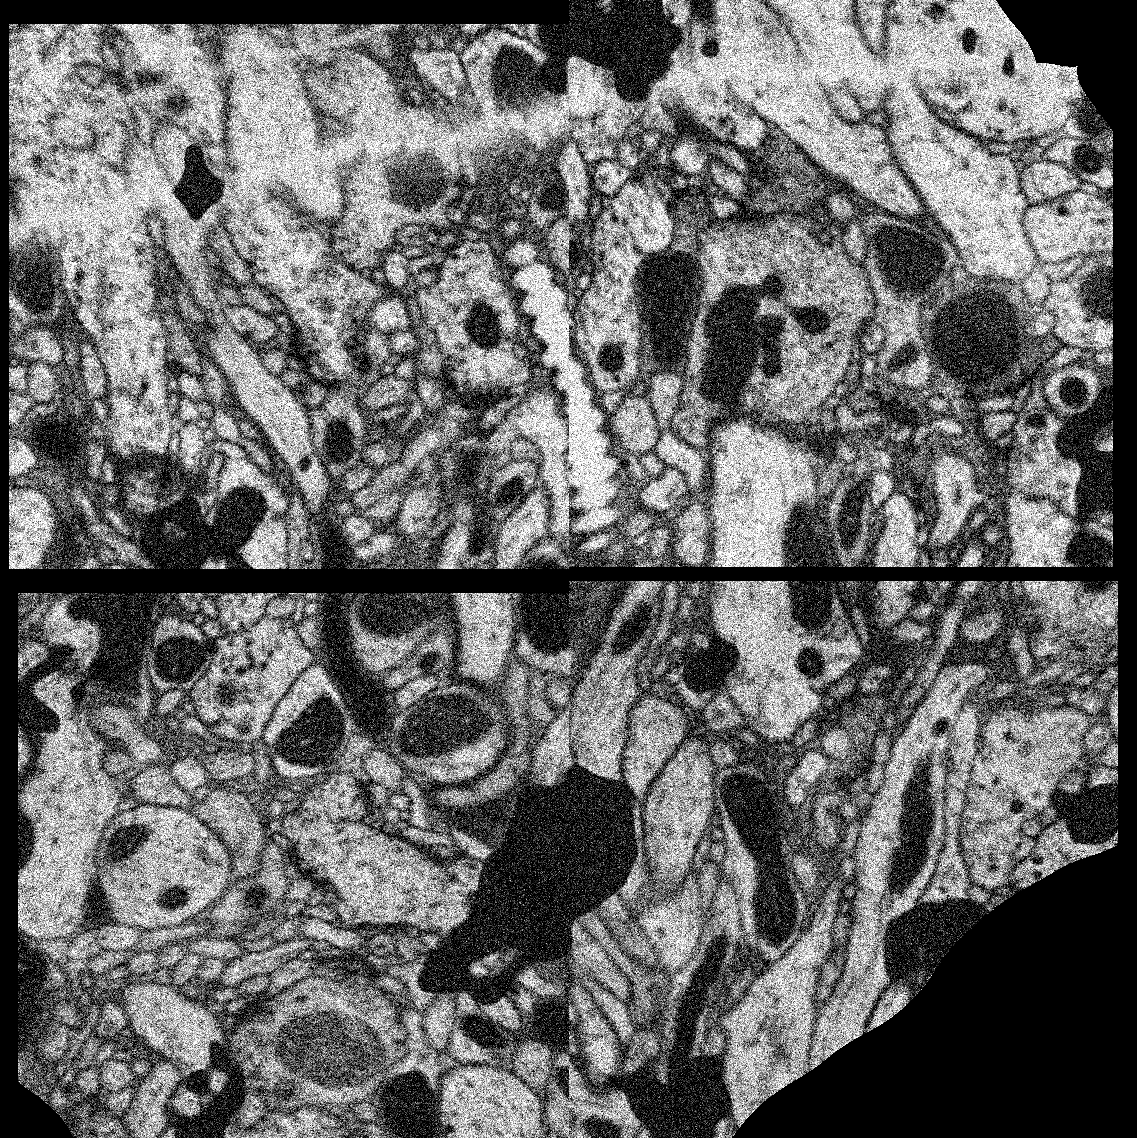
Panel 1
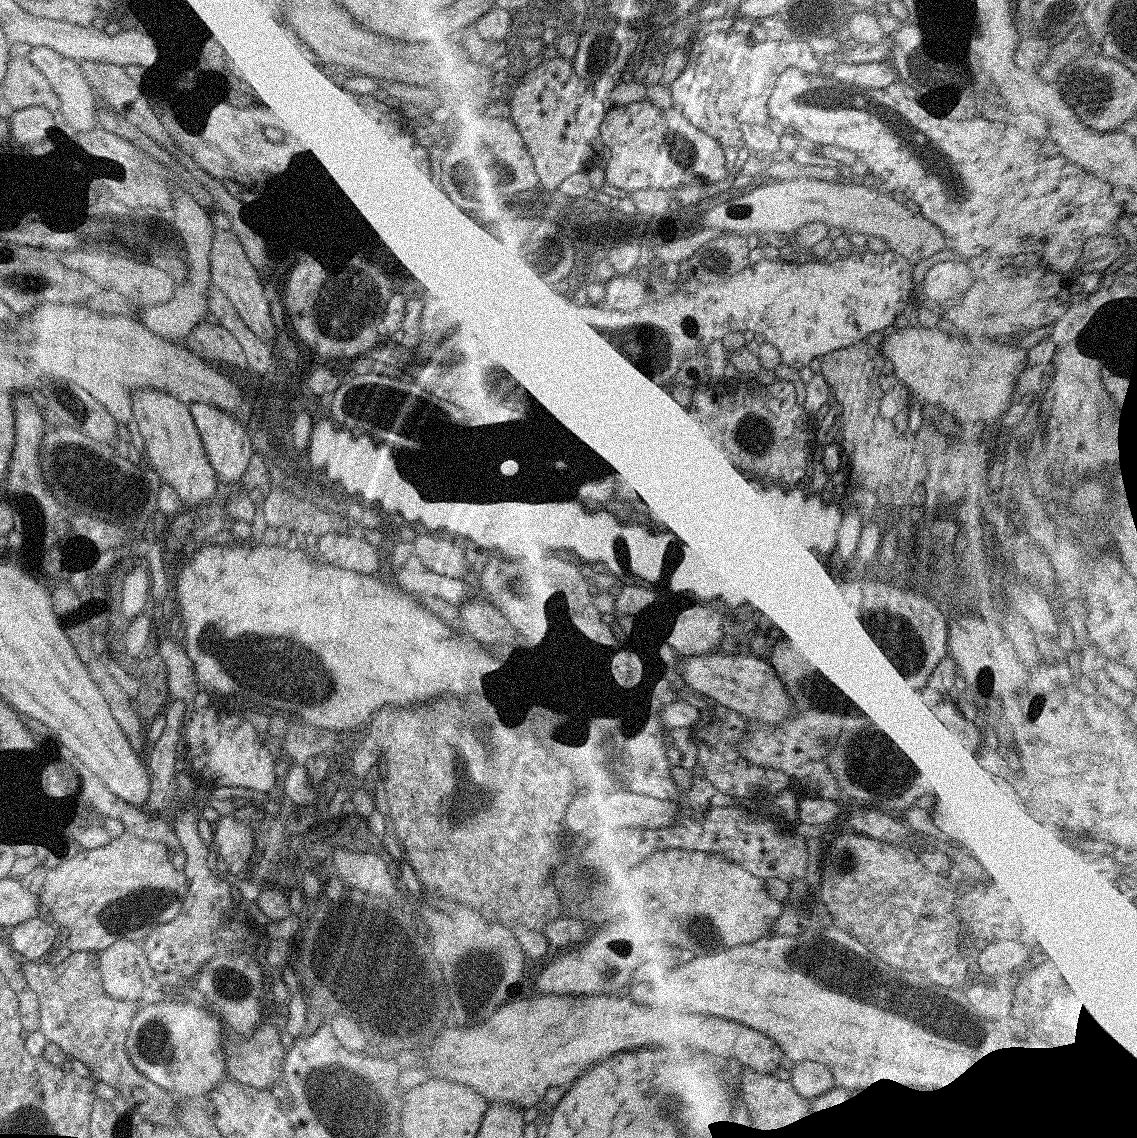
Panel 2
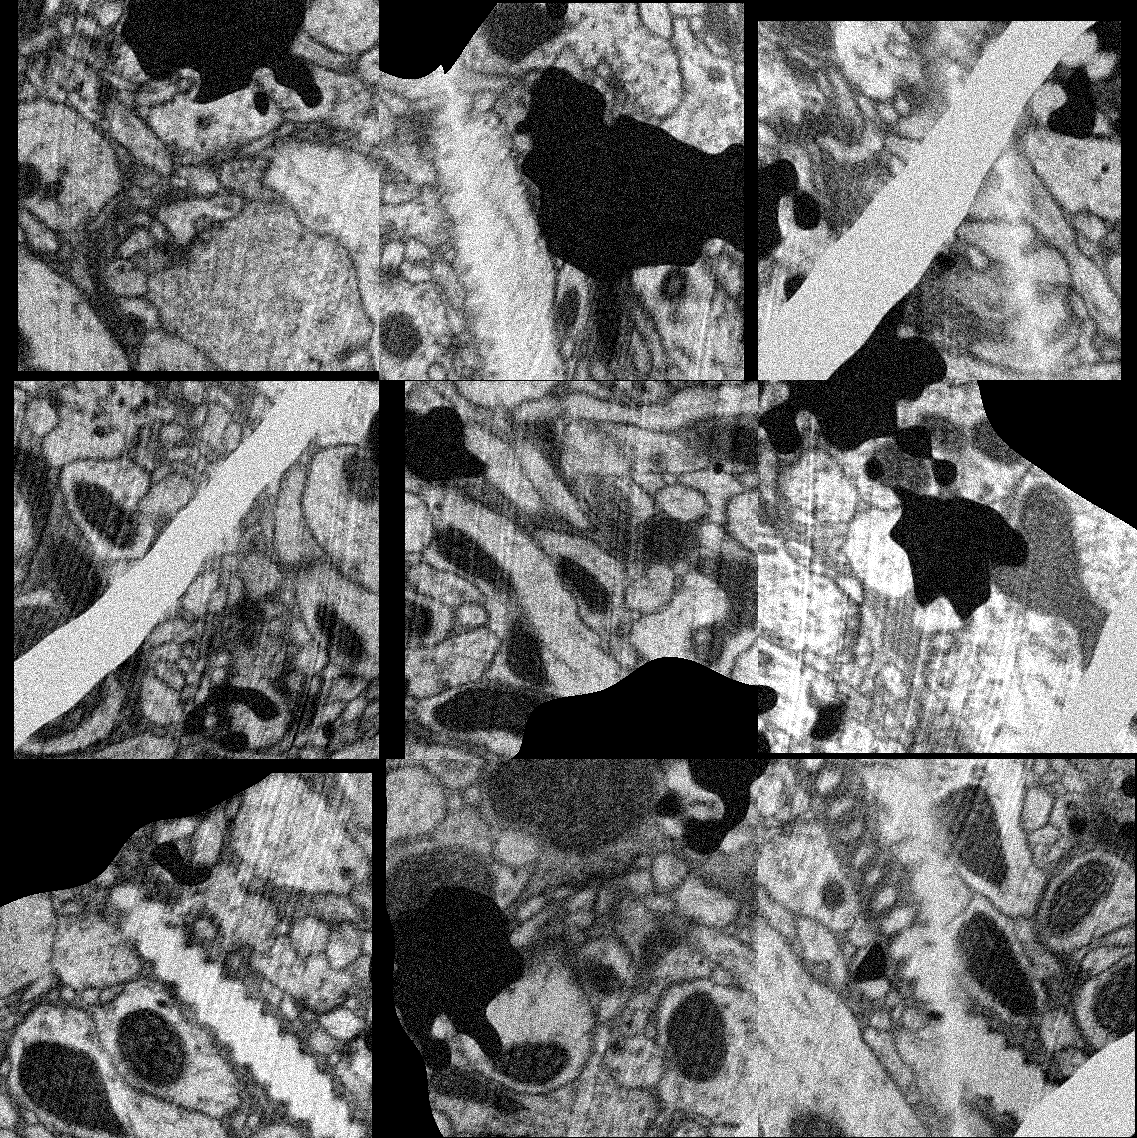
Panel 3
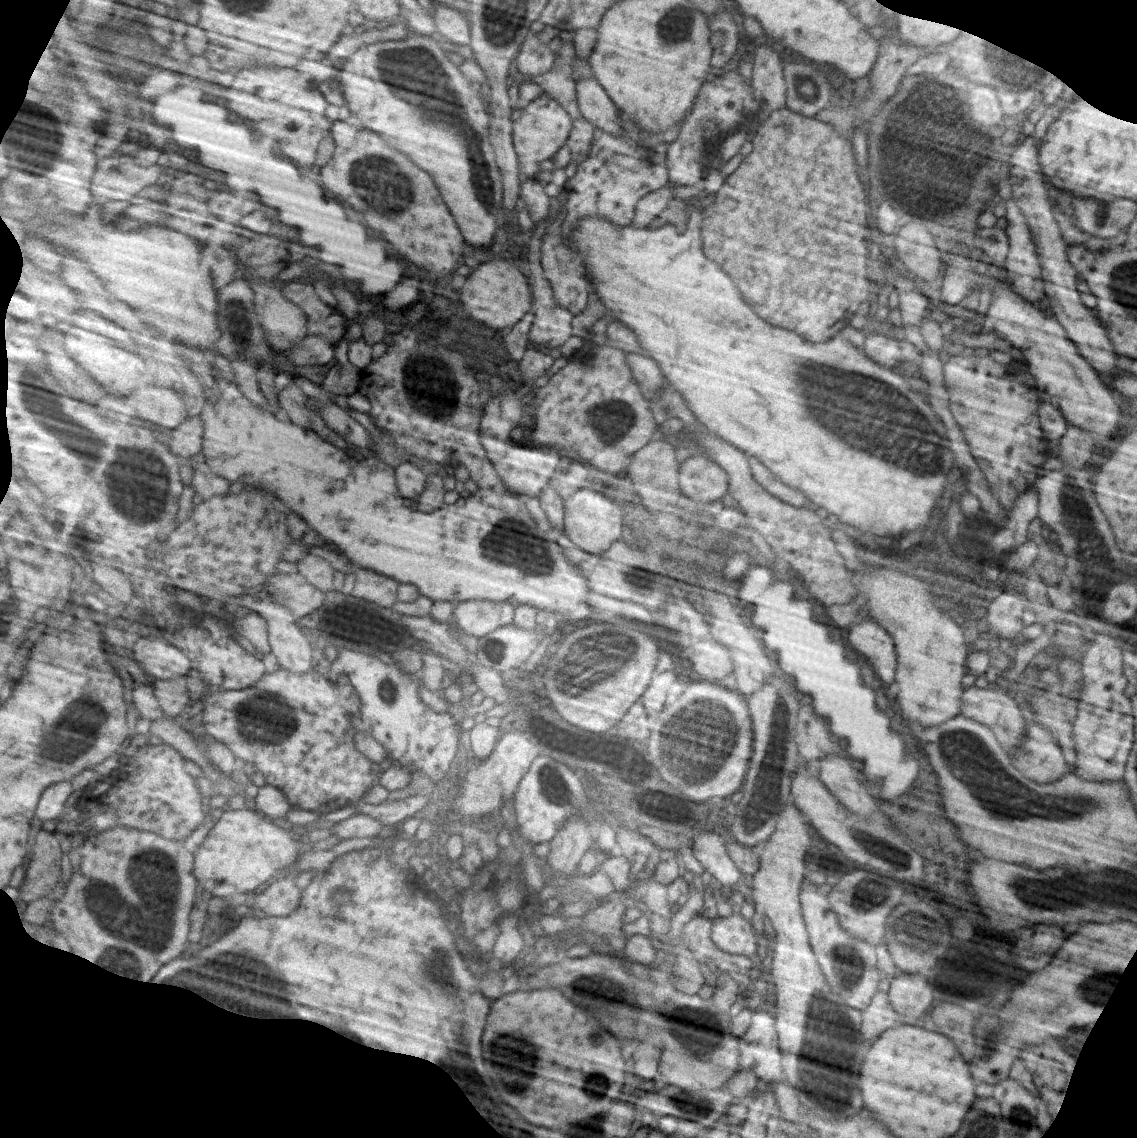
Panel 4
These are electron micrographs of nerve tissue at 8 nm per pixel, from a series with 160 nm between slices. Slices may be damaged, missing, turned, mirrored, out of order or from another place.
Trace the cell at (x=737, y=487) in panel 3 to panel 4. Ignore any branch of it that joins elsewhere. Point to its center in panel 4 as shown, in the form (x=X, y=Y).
(x=879, y=1015)

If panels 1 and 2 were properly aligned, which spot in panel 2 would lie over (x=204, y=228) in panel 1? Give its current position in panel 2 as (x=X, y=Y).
(x=894, y=241)

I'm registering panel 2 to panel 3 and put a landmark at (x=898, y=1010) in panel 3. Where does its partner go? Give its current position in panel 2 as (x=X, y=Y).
(x=384, y=525)

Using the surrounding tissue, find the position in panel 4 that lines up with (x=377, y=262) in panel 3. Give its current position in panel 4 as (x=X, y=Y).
(x=747, y=342)

